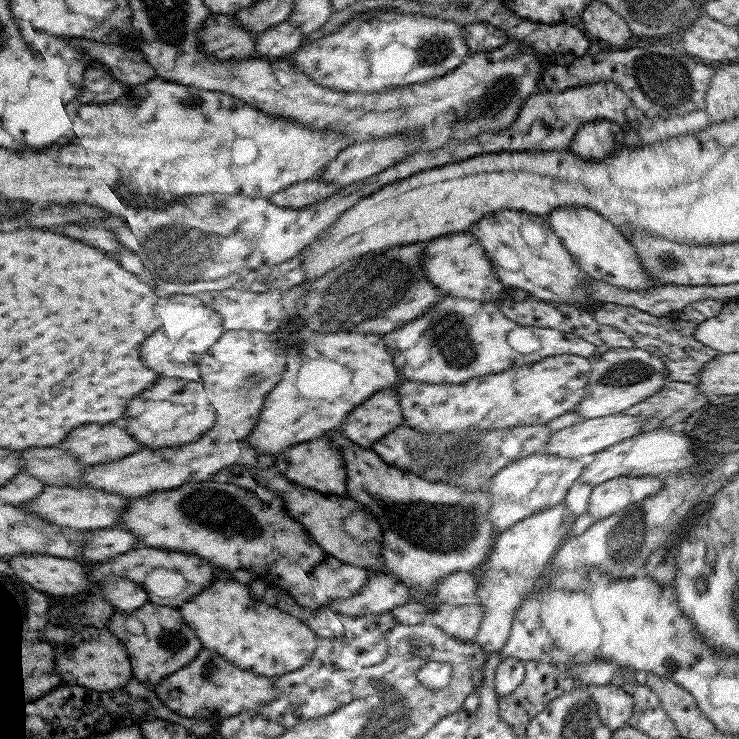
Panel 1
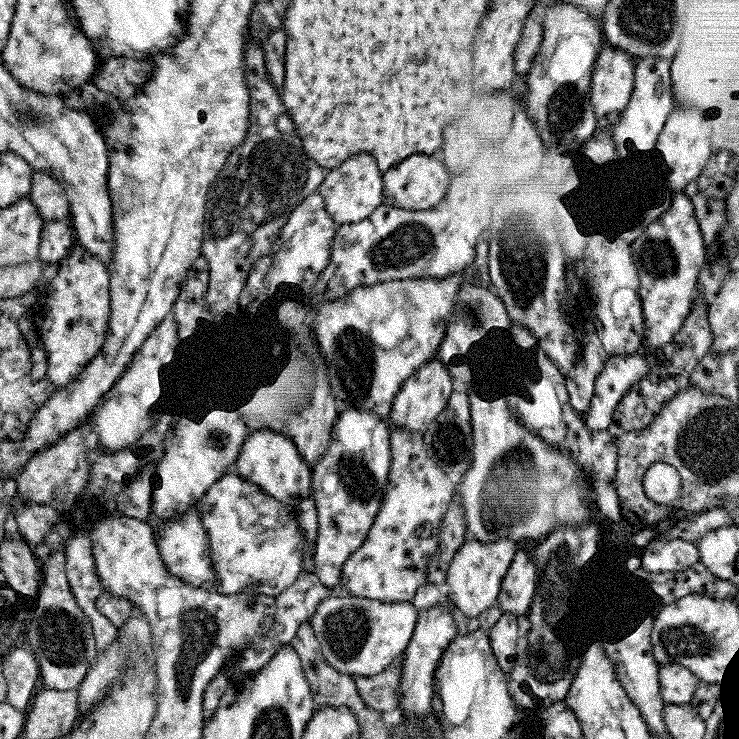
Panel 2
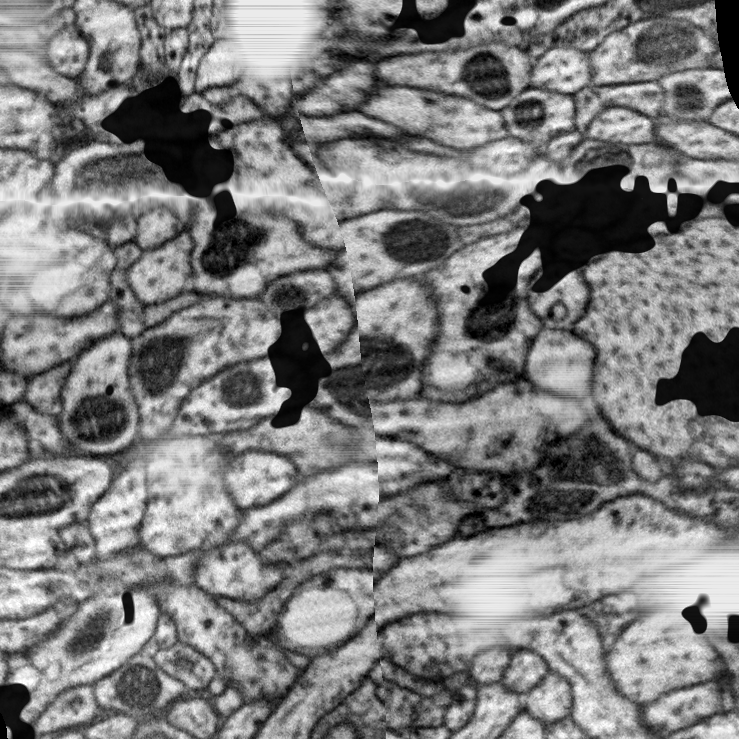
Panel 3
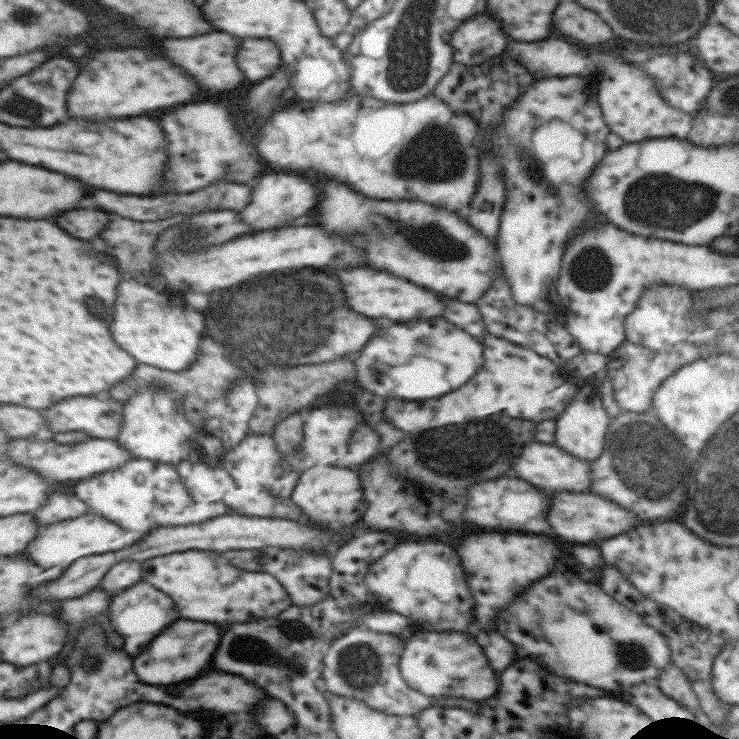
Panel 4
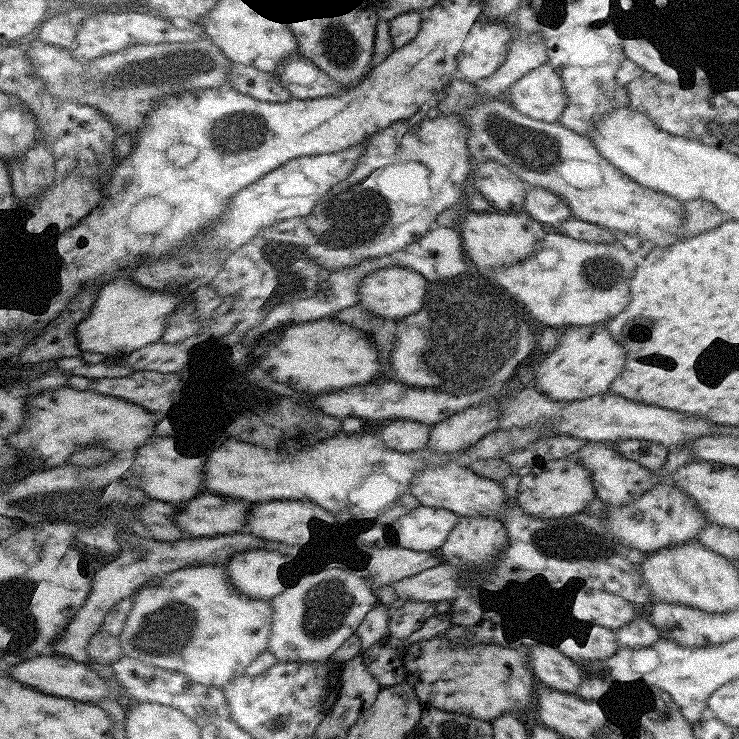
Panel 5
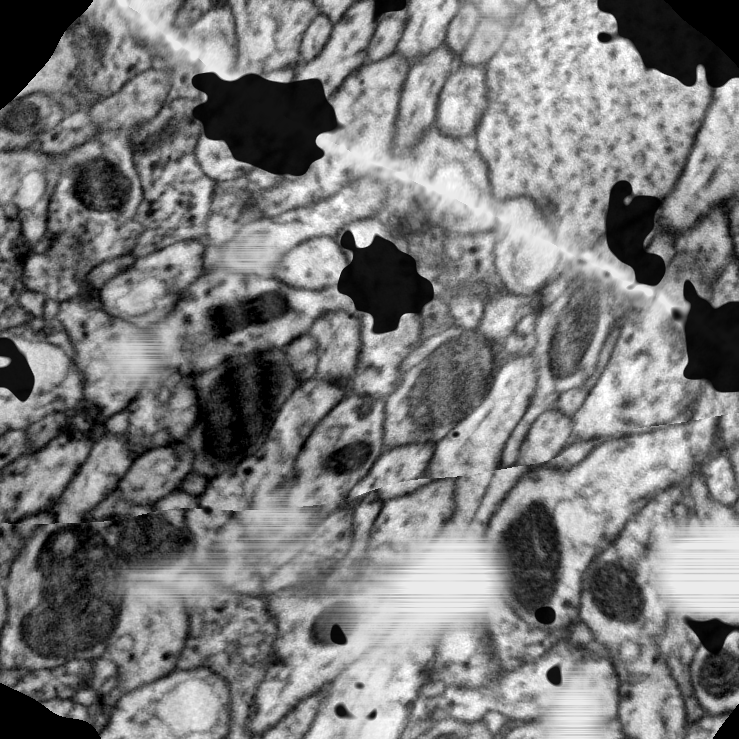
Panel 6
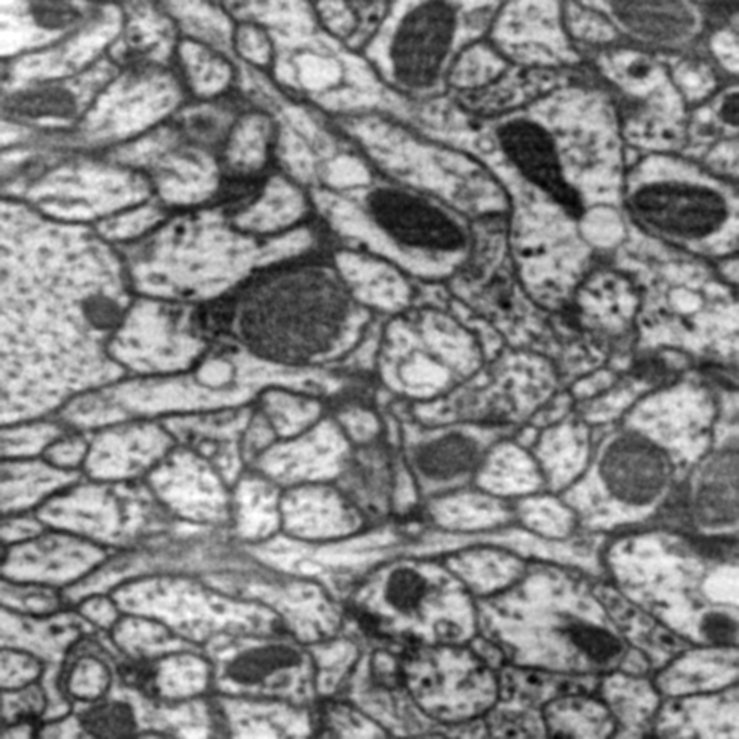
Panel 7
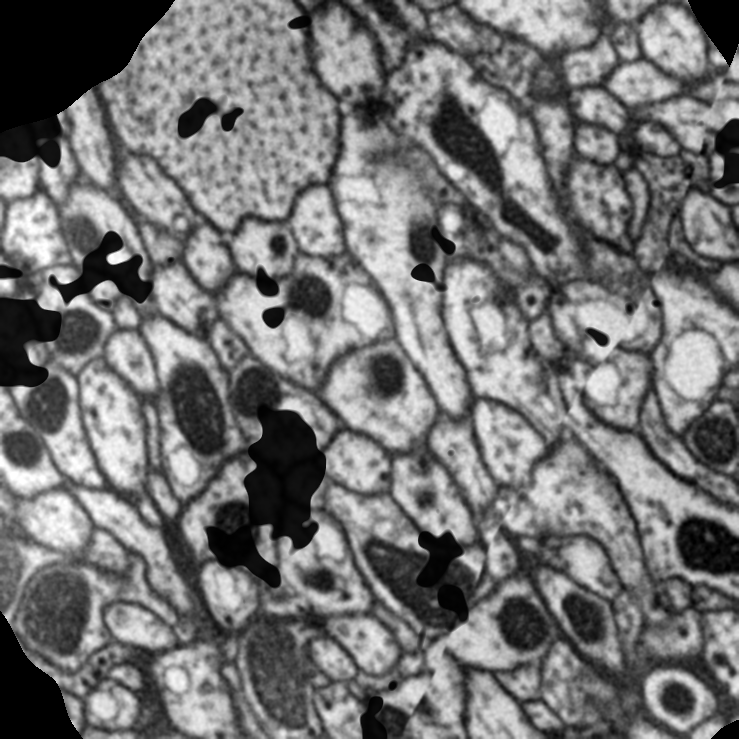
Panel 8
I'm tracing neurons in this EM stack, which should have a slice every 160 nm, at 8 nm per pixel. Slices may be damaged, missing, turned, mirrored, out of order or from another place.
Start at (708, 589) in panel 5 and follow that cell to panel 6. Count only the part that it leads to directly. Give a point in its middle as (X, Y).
(344, 50)

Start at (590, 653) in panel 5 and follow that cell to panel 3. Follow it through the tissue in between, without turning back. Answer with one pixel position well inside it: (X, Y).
(535, 116)

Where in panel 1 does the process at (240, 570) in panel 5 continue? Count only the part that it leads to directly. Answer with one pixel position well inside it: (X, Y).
(523, 550)

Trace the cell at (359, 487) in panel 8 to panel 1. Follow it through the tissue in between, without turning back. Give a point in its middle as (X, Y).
(369, 421)

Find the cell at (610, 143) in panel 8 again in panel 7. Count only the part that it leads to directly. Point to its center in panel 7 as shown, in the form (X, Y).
(253, 44)

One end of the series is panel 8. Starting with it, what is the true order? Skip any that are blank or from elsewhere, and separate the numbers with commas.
8, 3, 2, 1, 6, 4, 7, 5

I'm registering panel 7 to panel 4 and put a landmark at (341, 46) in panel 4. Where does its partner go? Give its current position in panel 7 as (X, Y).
(340, 44)

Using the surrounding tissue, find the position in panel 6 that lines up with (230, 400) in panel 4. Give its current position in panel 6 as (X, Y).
(443, 269)

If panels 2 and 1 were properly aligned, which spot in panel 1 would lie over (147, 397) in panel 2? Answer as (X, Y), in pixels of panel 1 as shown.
(436, 136)

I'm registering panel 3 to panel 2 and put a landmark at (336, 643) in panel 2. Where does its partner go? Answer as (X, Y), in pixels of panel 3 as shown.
(102, 424)

